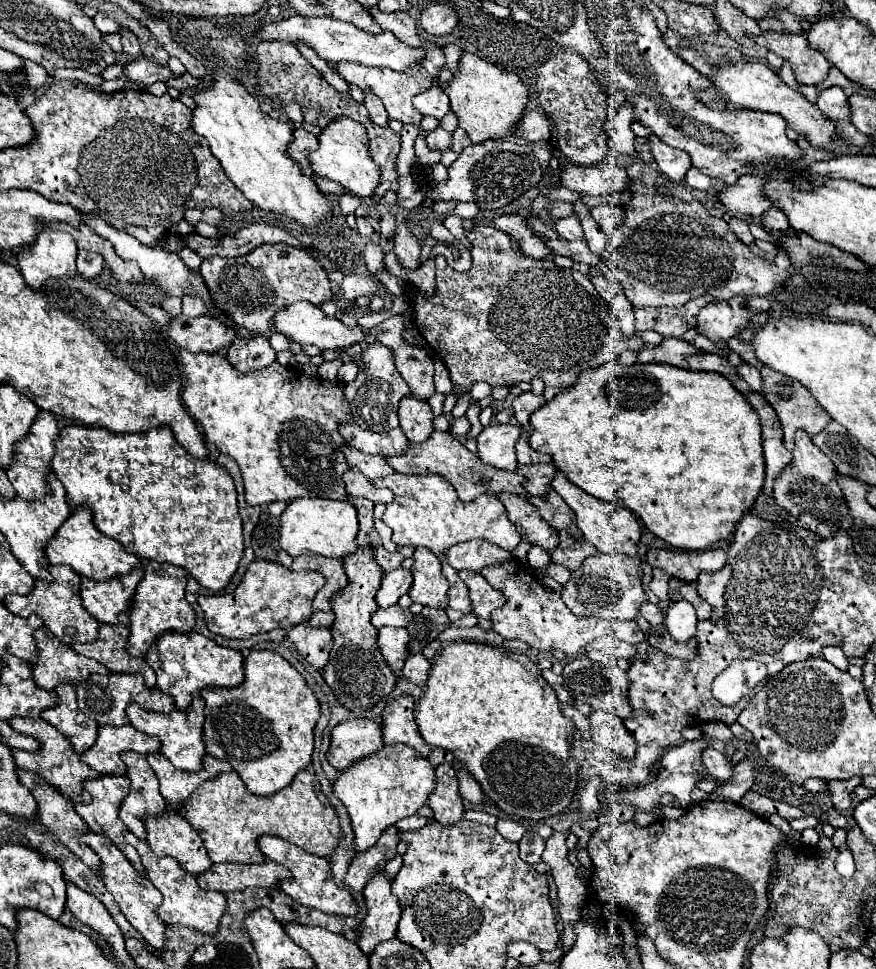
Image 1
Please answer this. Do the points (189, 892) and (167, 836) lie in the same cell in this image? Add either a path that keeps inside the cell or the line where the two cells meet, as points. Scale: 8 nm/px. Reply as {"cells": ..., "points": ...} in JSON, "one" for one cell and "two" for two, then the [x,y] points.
{"cells":"two","points":[[146,840],[152,852],[156,853],[156,856],[171,856],[178,861],[178,864],[186,872],[197,875]]}

